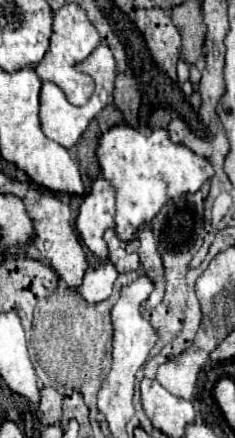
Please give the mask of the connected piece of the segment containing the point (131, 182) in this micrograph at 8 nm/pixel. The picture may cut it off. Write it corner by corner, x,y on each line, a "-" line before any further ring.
127,124
113,126
99,140
97,160
103,176
115,188
115,230
125,242
133,240
135,232
149,224
159,214
163,204
167,204
167,200
197,192
203,182
211,180
215,174
207,158
197,156
185,144
175,144
165,128
153,130
149,136
145,136

